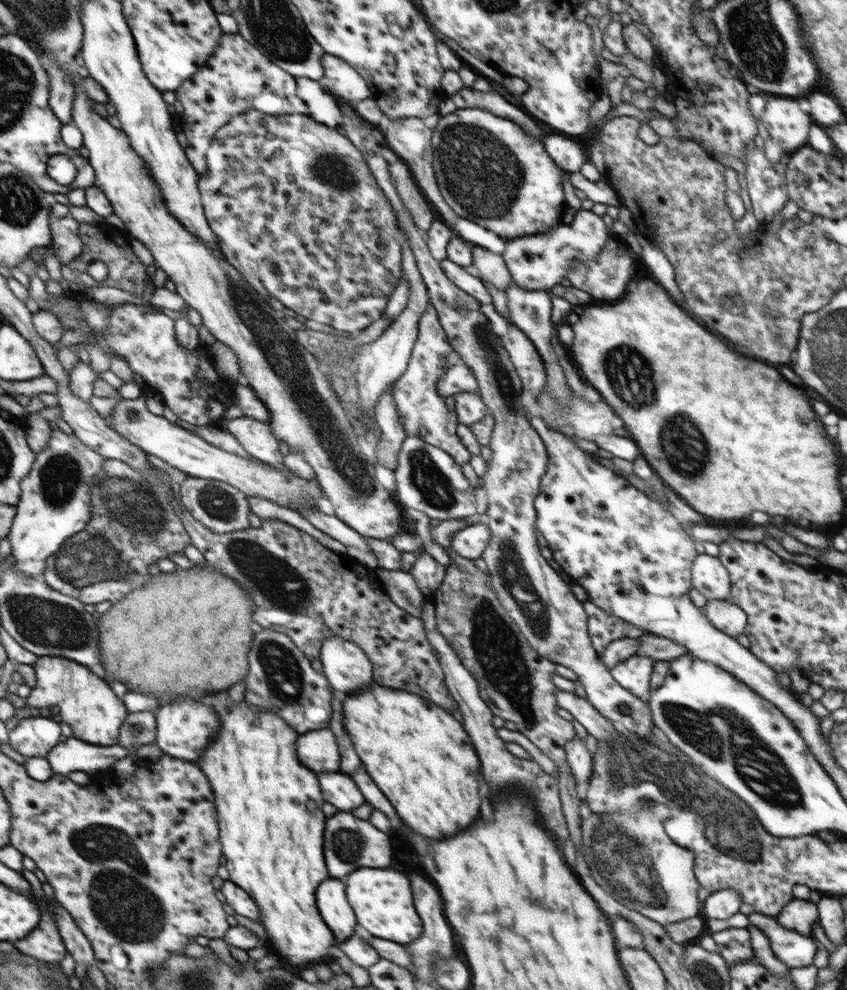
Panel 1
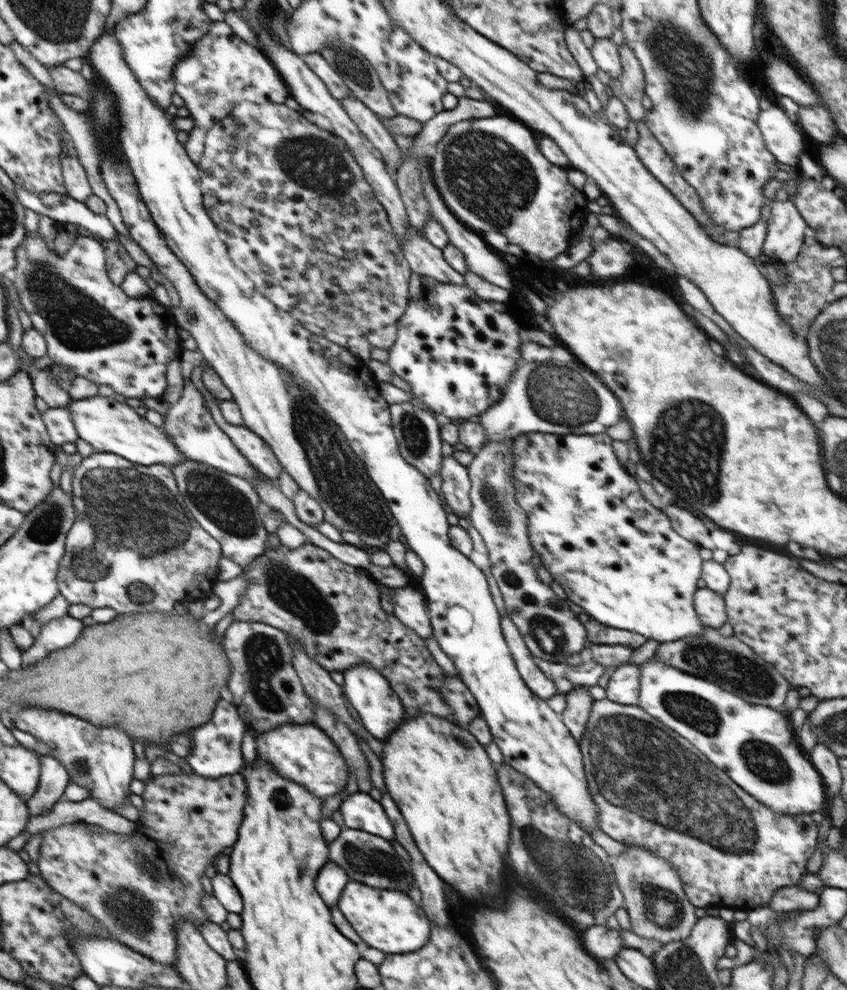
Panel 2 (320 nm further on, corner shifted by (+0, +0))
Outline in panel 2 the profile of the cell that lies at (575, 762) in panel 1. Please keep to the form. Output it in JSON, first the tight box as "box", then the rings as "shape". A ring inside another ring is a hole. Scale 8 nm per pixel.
{"box":[560,688,593,744],"shape":[[[588,688],[585,689],[572,689],[565,694],[566,706],[565,709],[560,713],[560,717],[563,723],[568,727],[570,734],[577,740],[580,744],[580,739],[584,736],[588,722],[589,714],[593,705],[593,699],[590,695]]]}

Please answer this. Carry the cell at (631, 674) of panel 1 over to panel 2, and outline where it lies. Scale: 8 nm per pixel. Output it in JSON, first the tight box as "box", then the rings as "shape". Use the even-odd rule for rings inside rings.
{"box":[606,664,640,705],"shape":[[[624,664],[616,669],[606,685],[607,699],[624,705],[637,705],[640,686],[639,665]]]}

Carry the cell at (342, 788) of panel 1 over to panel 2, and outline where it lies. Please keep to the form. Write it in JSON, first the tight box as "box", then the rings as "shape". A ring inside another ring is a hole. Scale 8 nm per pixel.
{"box":[339,791,395,841],"shape":[[[358,791],[344,797],[339,812],[348,828],[370,832],[388,841],[395,840],[395,828],[381,803],[368,794]]]}

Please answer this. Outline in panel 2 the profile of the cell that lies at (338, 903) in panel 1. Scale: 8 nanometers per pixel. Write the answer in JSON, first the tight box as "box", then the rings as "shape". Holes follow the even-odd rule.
{"box":[316,860,348,906],"shape":[[[330,860],[322,866],[316,876],[316,890],[328,906],[336,906],[346,884],[348,884],[346,871]]]}

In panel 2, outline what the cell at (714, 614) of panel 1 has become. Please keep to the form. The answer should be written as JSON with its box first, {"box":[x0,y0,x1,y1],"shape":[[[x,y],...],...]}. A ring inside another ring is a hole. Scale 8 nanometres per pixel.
{"box":[694,587,728,629],"shape":[[[704,587],[696,589],[694,598],[694,609],[702,625],[718,629],[728,622],[723,595]]]}

